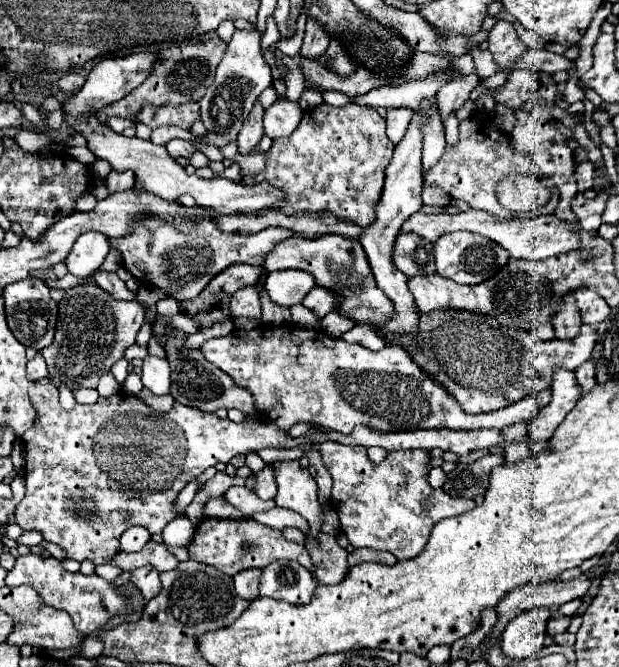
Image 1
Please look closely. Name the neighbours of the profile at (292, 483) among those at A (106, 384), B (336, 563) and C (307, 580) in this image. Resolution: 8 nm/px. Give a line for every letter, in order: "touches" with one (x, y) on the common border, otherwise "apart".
A: apart
B: touches (313, 536)
C: apart

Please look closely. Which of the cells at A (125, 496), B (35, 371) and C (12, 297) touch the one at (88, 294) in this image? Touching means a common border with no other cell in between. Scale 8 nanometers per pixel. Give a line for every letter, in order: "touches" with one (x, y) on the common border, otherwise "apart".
A: touches (52, 381)
B: touches (46, 363)
C: touches (55, 328)

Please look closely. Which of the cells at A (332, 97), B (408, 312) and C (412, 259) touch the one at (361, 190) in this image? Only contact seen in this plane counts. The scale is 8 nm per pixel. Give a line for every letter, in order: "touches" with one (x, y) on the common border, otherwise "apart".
A: touches (336, 105)
B: touches (382, 188)
C: apart

